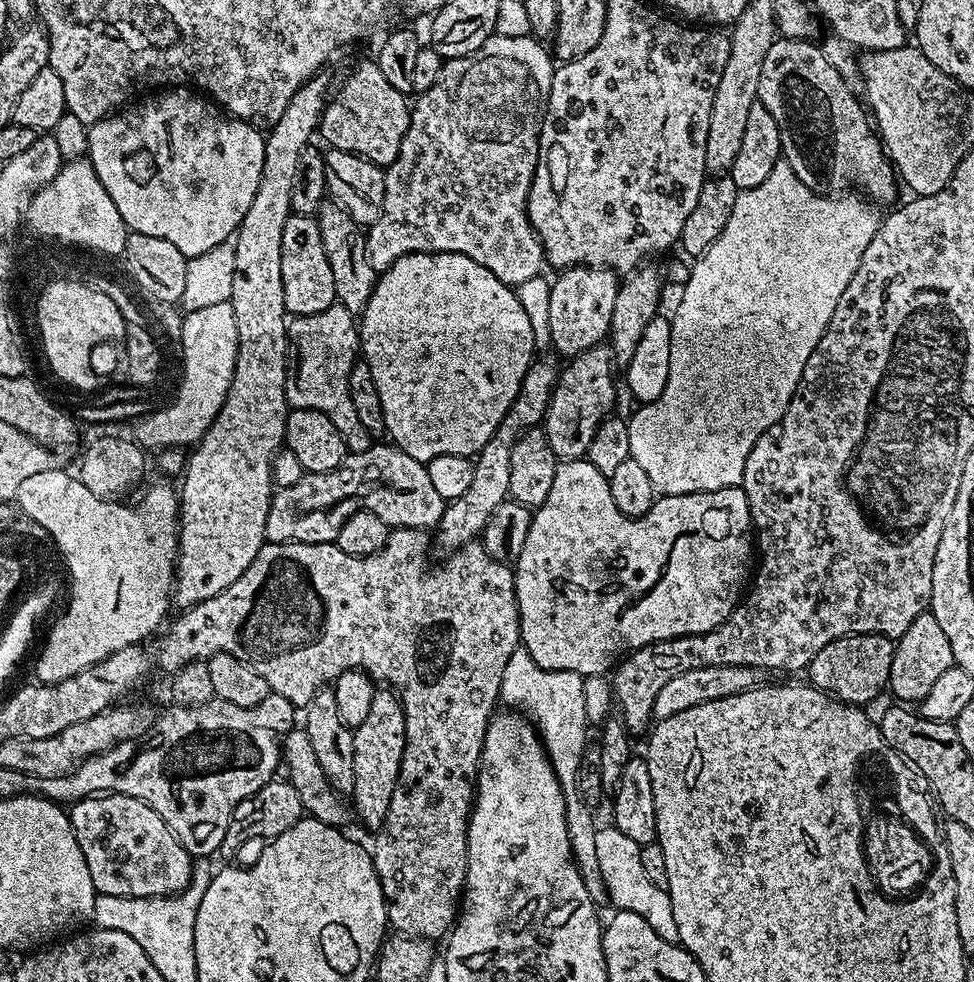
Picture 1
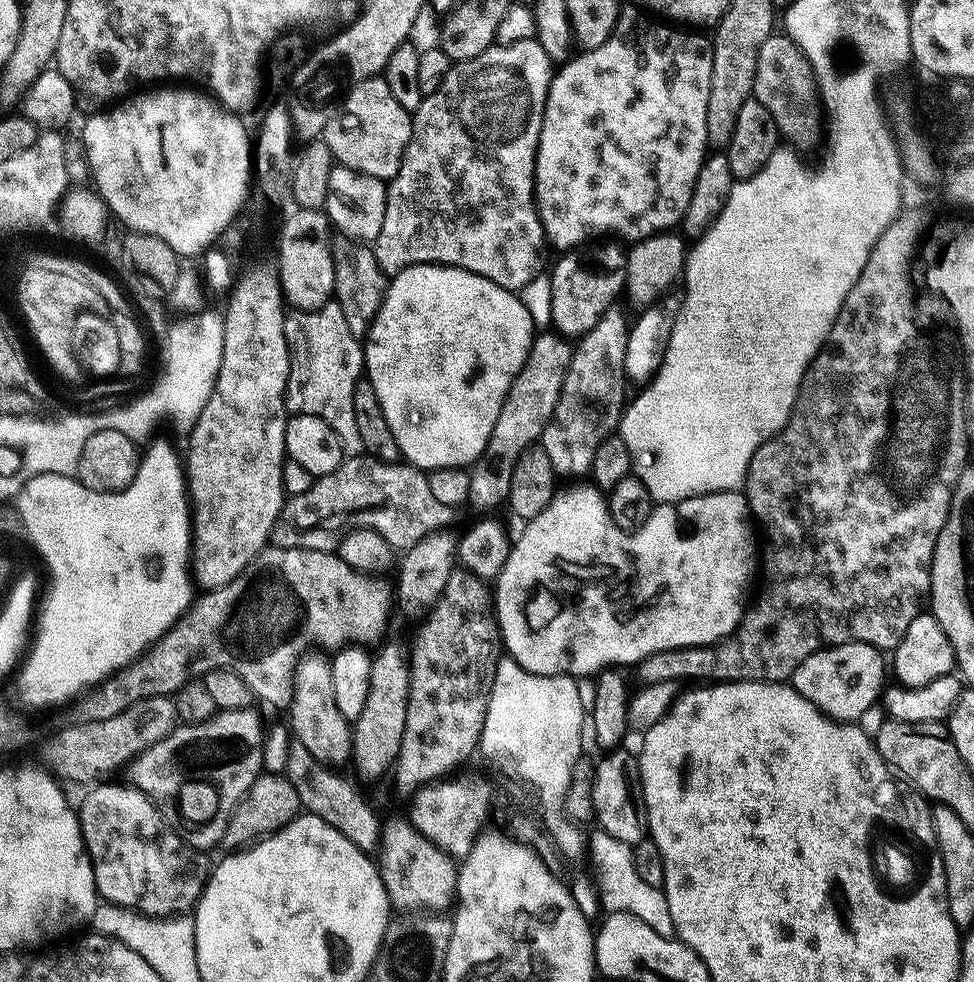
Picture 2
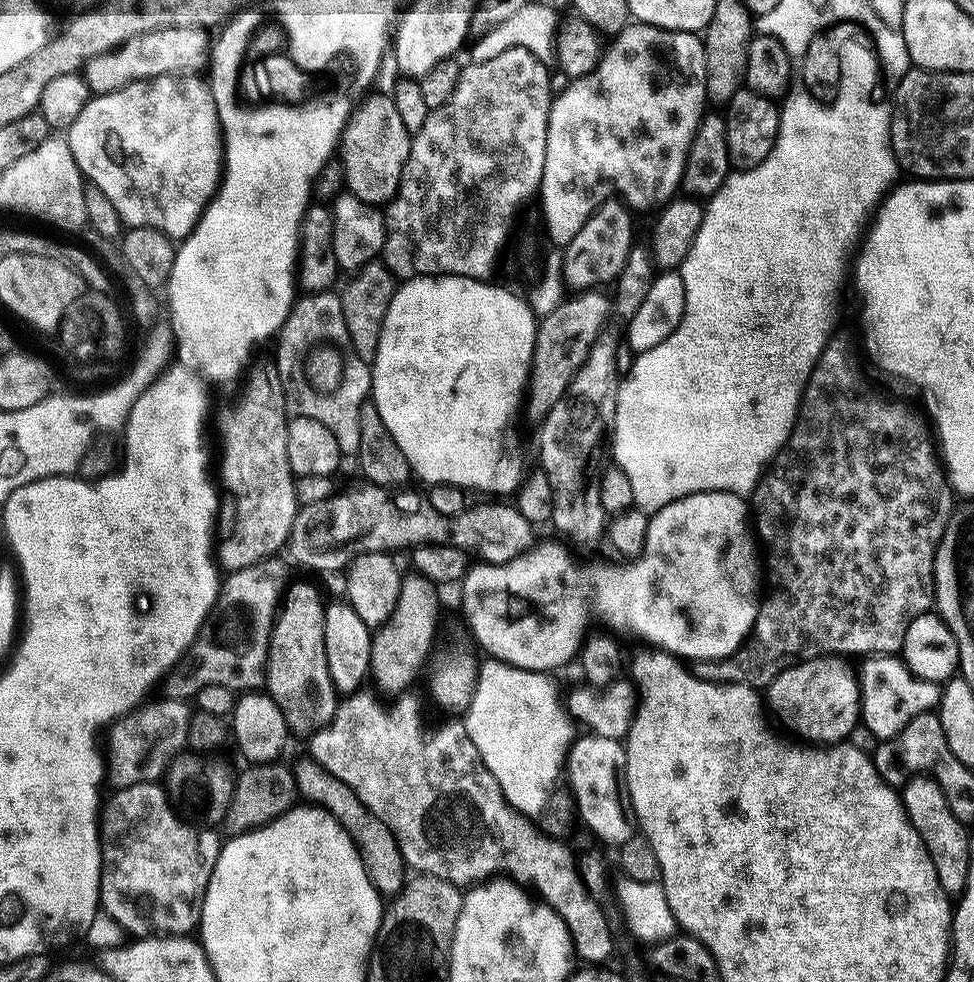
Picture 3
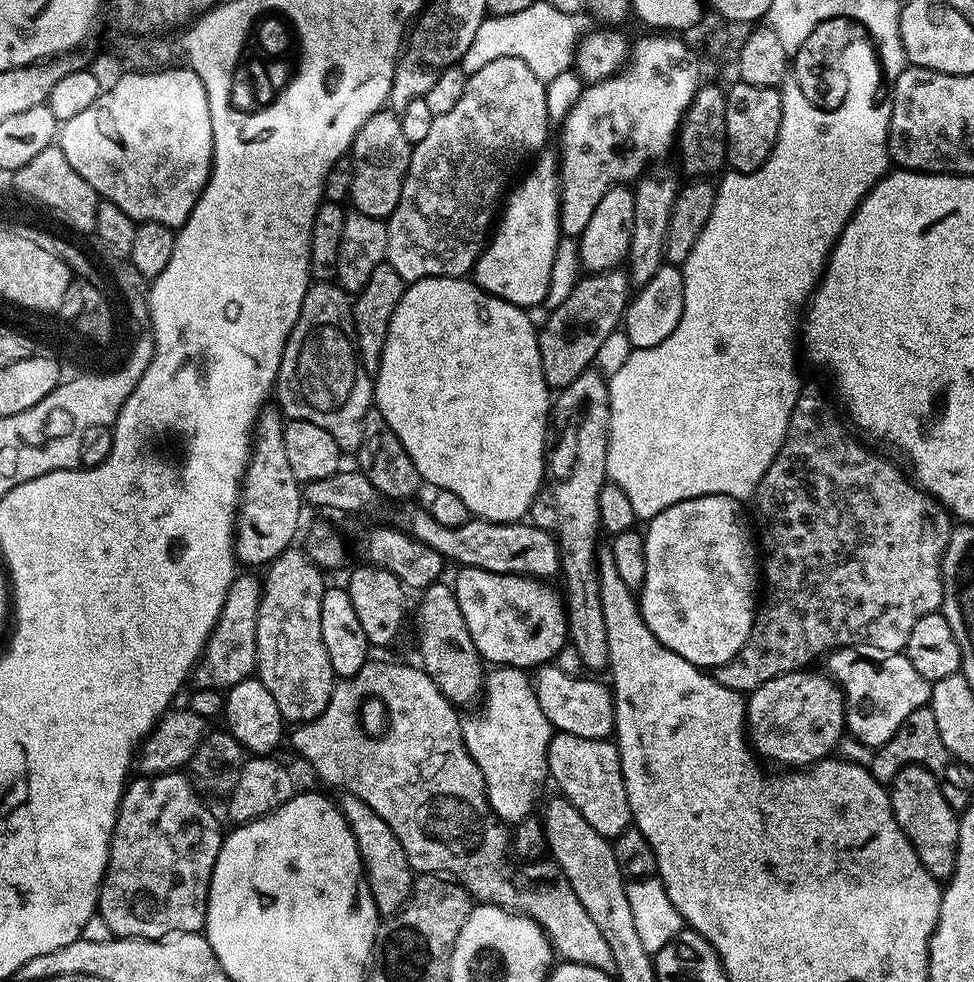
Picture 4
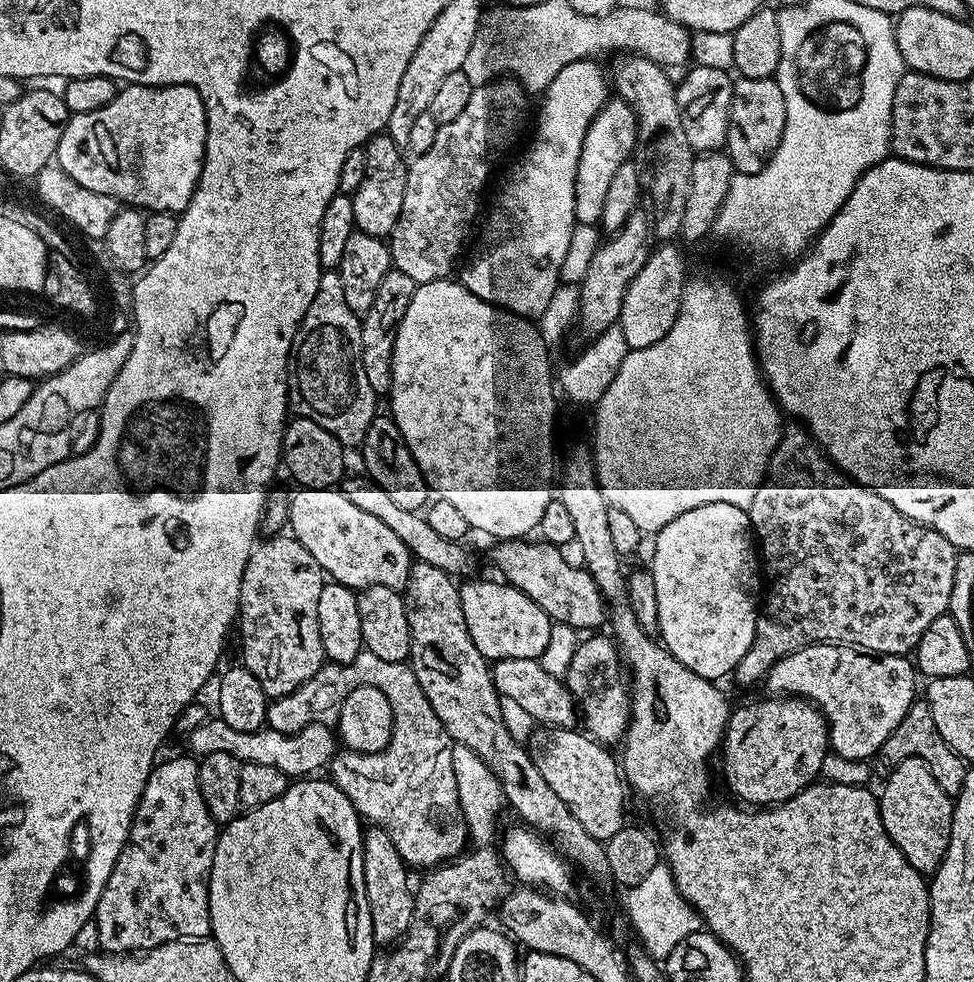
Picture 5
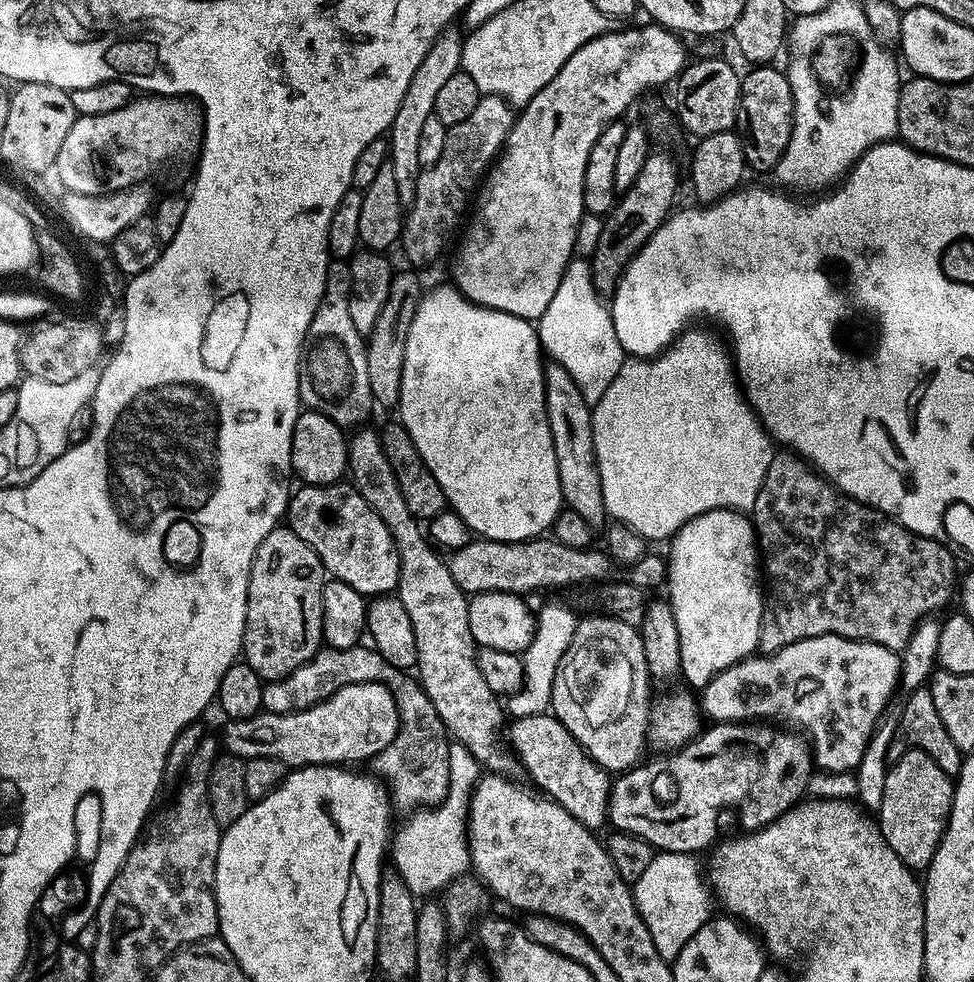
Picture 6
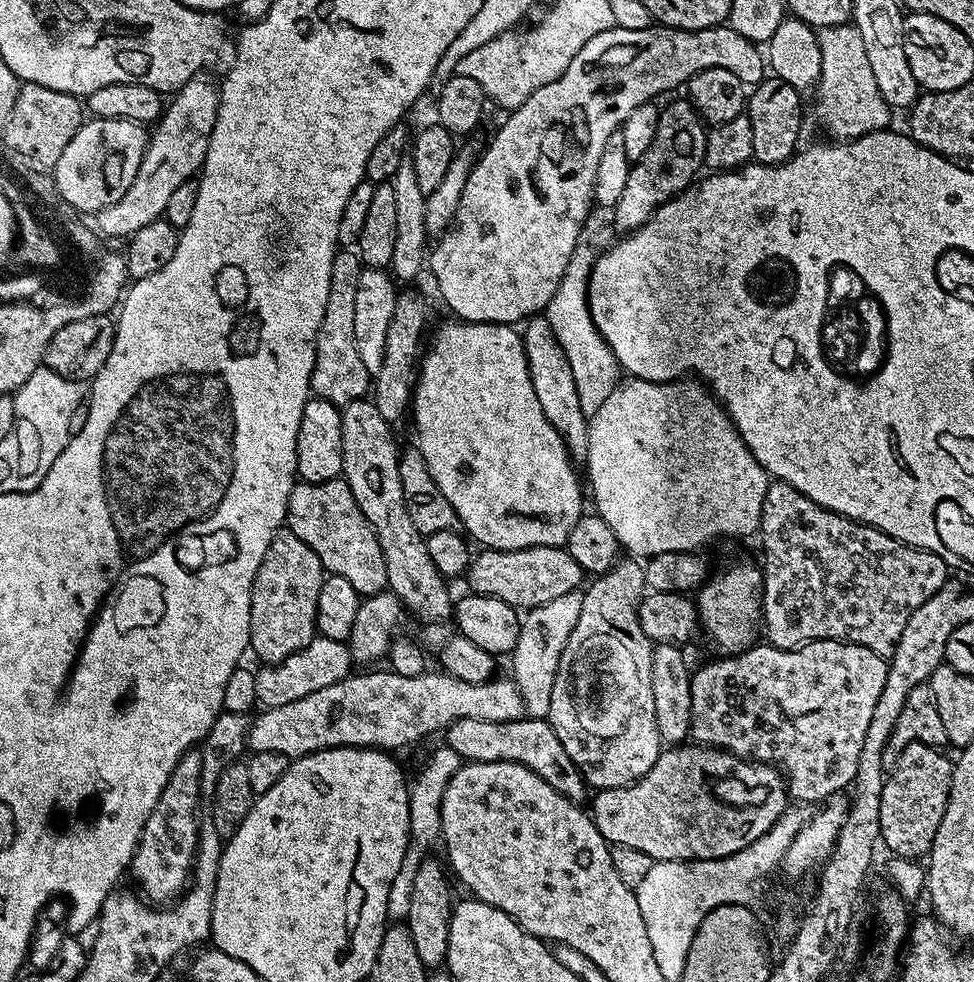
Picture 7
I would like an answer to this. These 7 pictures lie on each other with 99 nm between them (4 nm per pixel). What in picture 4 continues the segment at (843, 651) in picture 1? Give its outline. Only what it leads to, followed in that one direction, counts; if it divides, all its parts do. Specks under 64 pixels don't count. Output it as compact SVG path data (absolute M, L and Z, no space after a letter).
M812 671L787 672L747 693L746 735L757 757L799 770L837 751L837 744L846 735L844 693L831 676Z

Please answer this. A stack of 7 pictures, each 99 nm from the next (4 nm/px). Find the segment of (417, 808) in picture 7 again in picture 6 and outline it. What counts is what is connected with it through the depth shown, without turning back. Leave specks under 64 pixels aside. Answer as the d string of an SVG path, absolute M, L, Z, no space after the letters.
M451 743L448 748L448 792L440 805L425 806L415 809L406 824L390 840L390 860L394 862L395 873L403 884L411 890L413 896L424 898L439 890L443 891L458 879L465 877L471 871L472 859L469 856L467 839L468 804L472 792L482 774L481 765L461 744Z

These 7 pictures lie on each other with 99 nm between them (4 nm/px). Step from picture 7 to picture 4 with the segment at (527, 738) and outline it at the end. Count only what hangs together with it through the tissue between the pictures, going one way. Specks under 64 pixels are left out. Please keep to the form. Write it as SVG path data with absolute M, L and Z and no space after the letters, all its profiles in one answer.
M556 732L548 748L548 775L557 784L559 795L569 800L598 830L598 834L615 838L632 824L632 811L626 802L626 786L622 778L620 752L611 739L591 740L574 734Z

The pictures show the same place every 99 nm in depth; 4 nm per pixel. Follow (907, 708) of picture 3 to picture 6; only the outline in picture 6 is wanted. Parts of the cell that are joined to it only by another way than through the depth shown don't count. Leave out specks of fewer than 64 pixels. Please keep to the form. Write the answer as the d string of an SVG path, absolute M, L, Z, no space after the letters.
M815 636L794 642L771 654L753 654L722 670L699 693L698 707L707 719L709 716L709 721L721 724L785 724L780 726L799 730L810 741L812 759L821 773L852 772L862 762L862 754L881 716L893 703L892 695L898 692L899 682L900 657L886 646L841 636Z

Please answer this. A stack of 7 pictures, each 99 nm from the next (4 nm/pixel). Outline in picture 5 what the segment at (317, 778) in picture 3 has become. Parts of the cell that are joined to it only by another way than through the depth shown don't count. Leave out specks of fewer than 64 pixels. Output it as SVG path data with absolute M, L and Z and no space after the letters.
M365 827L362 874L366 886L366 902L370 906L372 939L377 945L392 946L407 934L415 908L414 884L408 881L408 872L409 865L398 854L398 846L390 842L390 834L386 834L384 828Z

